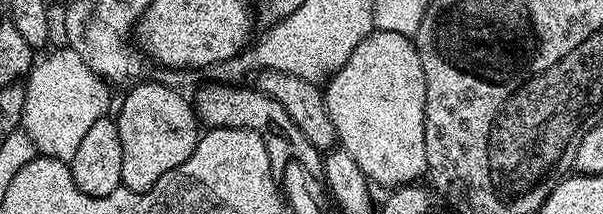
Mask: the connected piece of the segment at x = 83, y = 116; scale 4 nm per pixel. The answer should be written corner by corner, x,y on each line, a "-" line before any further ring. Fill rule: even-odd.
67,46
61,48
39,59
25,79
21,129
30,135
41,155
70,162
83,135
98,118
109,115
112,90
107,81
94,74
77,51

